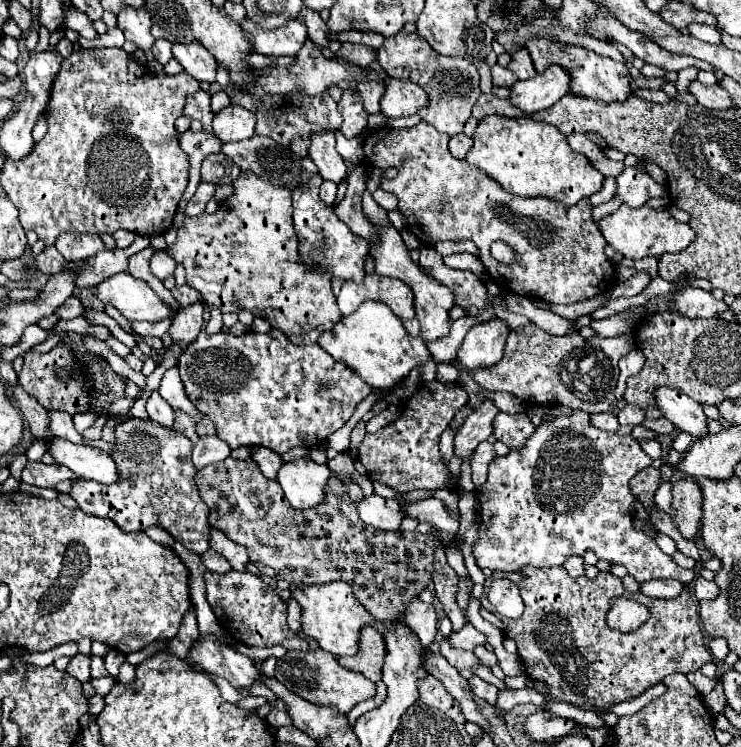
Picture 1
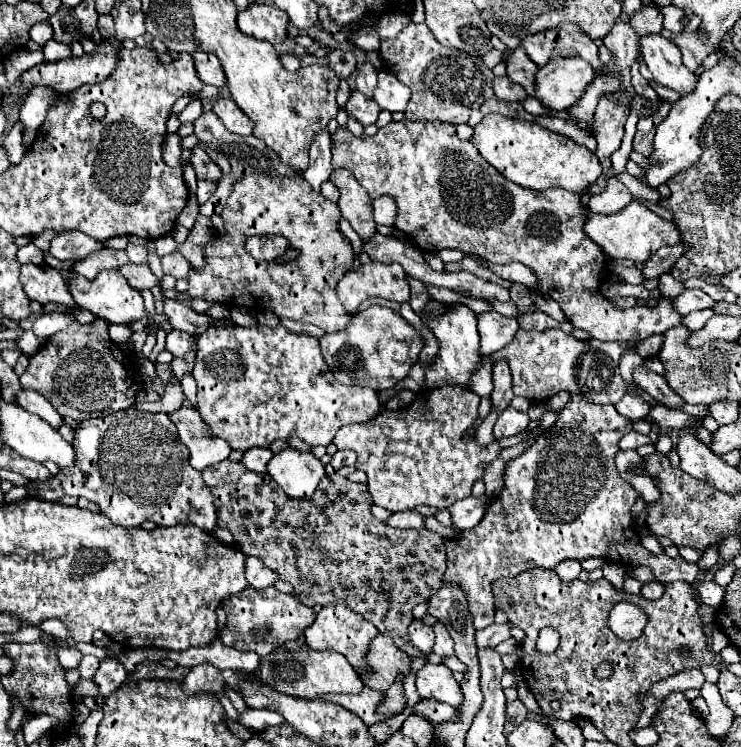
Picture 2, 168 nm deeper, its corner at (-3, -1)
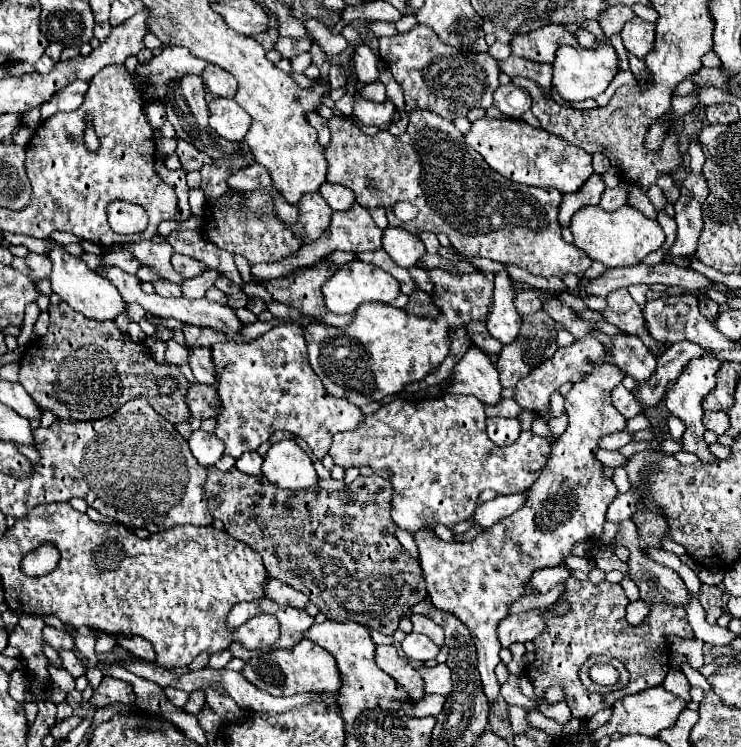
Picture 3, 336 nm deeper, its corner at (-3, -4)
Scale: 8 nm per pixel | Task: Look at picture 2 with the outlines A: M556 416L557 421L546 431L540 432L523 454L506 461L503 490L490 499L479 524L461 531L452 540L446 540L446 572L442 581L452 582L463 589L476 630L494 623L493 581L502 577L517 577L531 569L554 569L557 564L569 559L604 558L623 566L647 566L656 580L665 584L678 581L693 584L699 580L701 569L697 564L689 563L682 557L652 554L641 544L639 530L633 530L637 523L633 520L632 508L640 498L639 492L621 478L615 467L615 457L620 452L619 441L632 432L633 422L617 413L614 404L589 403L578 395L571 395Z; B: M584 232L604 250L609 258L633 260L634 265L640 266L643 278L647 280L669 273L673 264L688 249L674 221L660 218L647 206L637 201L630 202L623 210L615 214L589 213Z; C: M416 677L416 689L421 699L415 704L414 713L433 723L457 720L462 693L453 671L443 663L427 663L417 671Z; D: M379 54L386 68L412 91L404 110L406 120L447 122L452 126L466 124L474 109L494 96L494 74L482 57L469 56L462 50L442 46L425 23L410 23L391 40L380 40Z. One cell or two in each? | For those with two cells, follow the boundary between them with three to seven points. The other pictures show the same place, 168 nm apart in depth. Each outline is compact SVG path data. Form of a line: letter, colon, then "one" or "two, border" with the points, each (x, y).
A: one
B: two, border (682, 241), (659, 247), (641, 266)
C: two, border (421, 699), (434, 698), (457, 707)
D: one

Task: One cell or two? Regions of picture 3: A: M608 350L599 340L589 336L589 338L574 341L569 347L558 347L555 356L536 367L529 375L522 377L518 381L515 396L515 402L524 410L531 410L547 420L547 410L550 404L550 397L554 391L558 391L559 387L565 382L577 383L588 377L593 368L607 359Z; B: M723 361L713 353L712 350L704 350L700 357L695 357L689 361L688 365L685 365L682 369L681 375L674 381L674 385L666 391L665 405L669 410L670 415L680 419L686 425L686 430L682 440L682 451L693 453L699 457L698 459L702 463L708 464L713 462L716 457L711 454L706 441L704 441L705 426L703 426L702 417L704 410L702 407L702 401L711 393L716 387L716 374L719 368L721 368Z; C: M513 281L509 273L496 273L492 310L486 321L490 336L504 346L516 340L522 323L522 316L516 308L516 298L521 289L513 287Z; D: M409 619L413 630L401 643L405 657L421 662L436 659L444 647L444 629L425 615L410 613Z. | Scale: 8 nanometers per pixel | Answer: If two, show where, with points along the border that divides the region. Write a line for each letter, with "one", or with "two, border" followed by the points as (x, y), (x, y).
A: one
B: one
C: one
D: two, border (412, 632), (428, 636), (439, 648)

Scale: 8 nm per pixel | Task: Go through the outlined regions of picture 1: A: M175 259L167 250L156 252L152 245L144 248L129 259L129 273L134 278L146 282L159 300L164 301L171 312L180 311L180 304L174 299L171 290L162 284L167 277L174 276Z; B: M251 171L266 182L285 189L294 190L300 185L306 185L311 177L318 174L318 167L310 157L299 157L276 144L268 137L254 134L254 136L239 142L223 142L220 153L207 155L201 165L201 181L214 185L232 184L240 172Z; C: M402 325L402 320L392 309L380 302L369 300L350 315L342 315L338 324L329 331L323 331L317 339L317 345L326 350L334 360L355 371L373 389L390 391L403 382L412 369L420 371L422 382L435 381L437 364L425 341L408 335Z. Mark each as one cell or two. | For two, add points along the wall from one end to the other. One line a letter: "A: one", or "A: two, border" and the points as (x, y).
A: two, border (155, 251), (149, 260), (149, 269), (161, 281)
B: two, border (220, 152), (227, 156), (241, 171)
C: one

